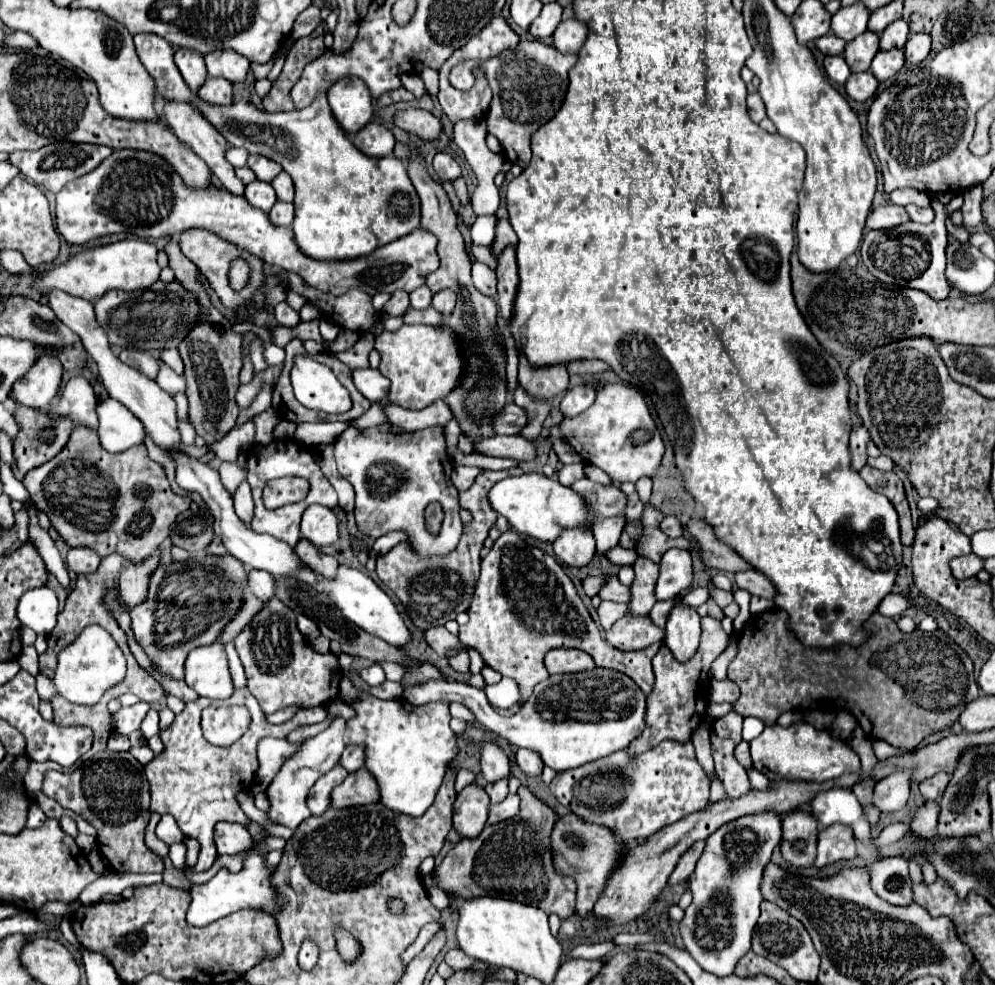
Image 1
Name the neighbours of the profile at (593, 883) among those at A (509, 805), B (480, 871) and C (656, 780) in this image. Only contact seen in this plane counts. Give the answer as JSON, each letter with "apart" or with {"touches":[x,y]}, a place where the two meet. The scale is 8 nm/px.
{"A":"apart","B":{"touches":[558,872]},"C":{"touches":[601,825]}}

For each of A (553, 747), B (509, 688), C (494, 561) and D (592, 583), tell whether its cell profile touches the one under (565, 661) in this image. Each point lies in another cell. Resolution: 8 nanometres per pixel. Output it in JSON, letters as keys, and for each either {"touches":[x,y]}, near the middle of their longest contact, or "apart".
{"A":{"touches":[573,672]},"B":"apart","C":{"touches":[567,647]},"D":"apart"}

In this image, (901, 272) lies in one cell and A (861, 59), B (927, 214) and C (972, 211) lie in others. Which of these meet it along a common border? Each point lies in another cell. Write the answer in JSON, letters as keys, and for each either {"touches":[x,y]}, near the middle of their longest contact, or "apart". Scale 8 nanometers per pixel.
{"A":"apart","B":{"touches":[929,222]},"C":{"touches":[962,201]}}

